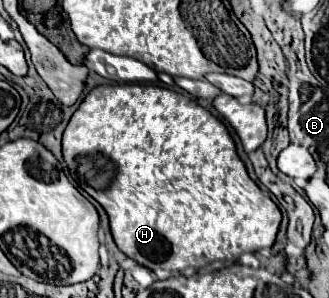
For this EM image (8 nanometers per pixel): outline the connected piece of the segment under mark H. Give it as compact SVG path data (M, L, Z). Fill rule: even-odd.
M105 84L93 88L63 132L63 160L73 180L95 198L109 216L117 248L149 270L205 268L213 260L271 248L281 212L263 196L237 156L225 124L187 94L155 84Z

